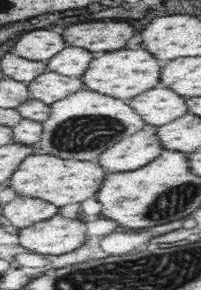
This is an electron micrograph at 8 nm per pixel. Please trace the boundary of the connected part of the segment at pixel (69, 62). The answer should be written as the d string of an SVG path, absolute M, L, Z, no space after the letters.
M67 46L48 60L48 69L57 70L73 77L82 77L93 61L94 52L84 47Z

